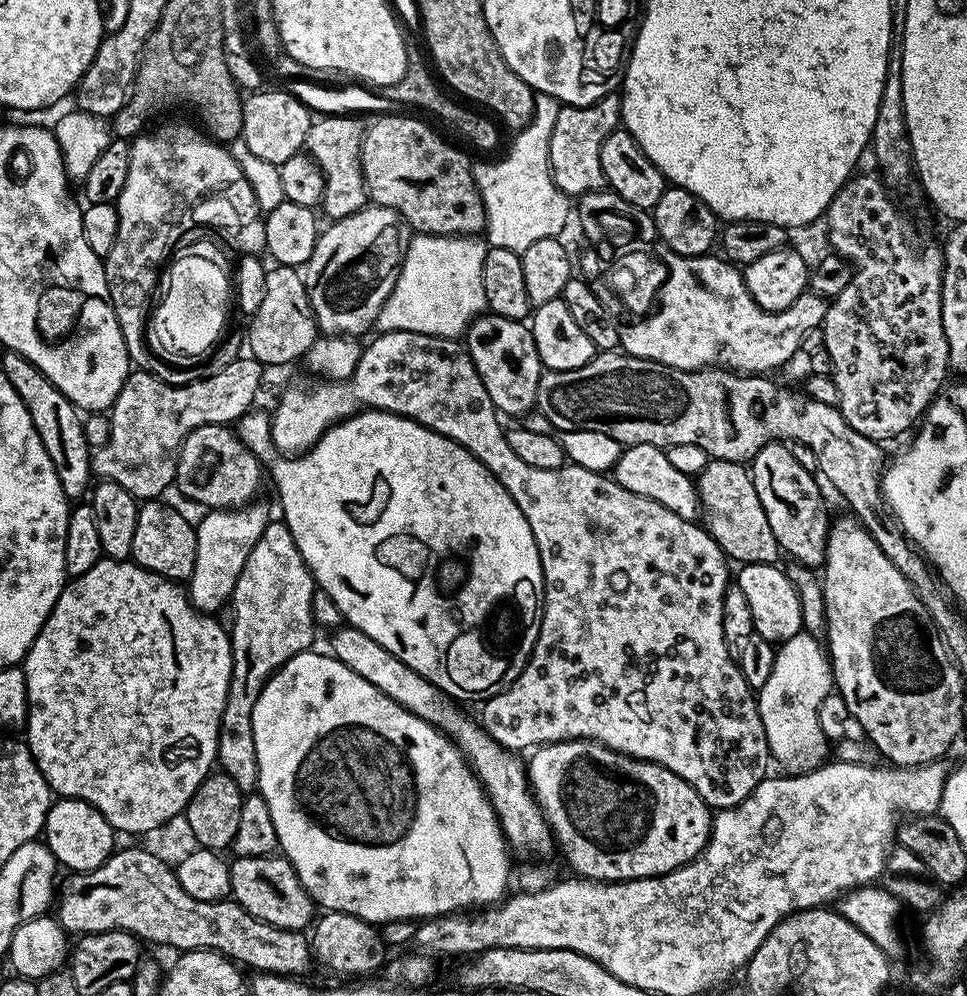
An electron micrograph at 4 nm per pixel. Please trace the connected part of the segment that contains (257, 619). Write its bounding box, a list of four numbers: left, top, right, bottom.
[216,522,318,794]

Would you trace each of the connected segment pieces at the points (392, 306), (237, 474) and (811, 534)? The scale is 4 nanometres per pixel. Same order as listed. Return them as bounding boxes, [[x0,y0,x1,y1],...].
[[375,235,489,337],[175,424,262,510],[750,442,830,566]]

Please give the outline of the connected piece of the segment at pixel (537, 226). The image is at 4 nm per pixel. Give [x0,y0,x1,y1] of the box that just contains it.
[473,93,571,253]

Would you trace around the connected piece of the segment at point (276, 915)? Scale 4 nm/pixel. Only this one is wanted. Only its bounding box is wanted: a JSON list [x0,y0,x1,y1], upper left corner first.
[231,855,306,926]

